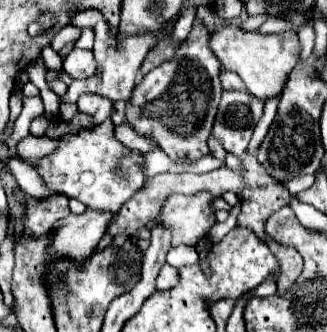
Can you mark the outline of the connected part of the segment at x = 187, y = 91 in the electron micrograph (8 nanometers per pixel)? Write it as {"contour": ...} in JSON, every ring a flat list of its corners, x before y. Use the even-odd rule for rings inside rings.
{"contour":[[195,20,189,38,177,48,177,58,143,76,127,100,127,124,131,124,135,132,155,140,171,160,197,160,209,154,207,138,223,92,219,80,221,64,209,50,209,36,211,32,205,24]]}

